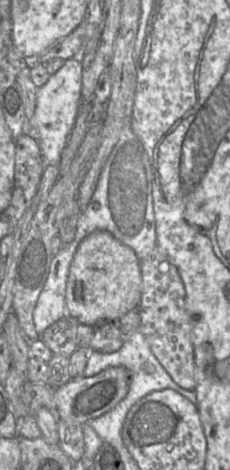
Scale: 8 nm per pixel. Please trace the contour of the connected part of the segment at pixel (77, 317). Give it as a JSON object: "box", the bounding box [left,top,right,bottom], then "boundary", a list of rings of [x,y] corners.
{"box":[66,231,142,326],"boundary":[[[106,231],[86,236],[74,254],[66,284],[67,316],[80,324],[100,326],[138,308],[142,296],[140,260],[134,251]]]}

